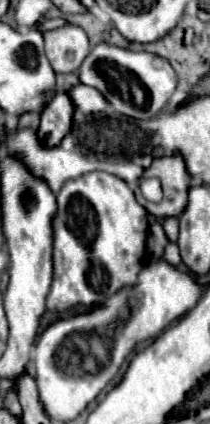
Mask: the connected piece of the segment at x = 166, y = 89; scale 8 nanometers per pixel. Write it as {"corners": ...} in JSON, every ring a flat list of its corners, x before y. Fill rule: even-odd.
{"corners":[[110,43,94,45,76,73,80,83,98,89,114,111,132,119,156,117,176,89,176,73,166,59,154,53,130,51]]}

